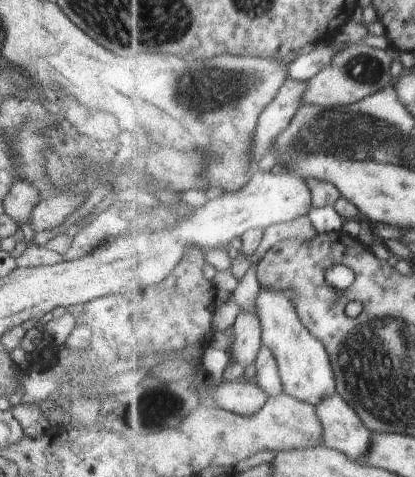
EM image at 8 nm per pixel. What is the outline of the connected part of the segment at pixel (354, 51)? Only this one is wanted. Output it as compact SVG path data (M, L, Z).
M364 43L341 45L333 62L325 67L316 77L308 81L309 88L303 103L327 105L335 110L338 107L350 107L367 97L387 88L395 80L392 77L392 61L398 60L398 49L382 50Z

